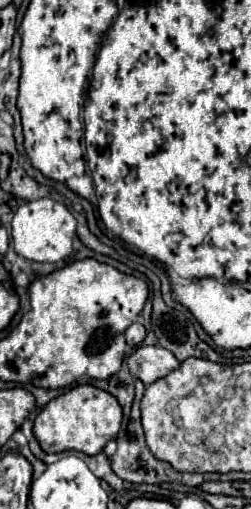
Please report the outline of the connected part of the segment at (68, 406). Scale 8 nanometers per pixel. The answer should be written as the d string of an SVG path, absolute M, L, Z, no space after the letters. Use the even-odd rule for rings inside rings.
M82 384L82 386L76 386L68 392L64 392L58 398L50 400L36 416L32 432L34 432L40 448L46 454L78 450L78 452L92 456L92 454L102 452L106 442L116 438L116 434L120 430L120 422L122 422L122 408L120 408L118 400L112 394L100 390L92 384Z

